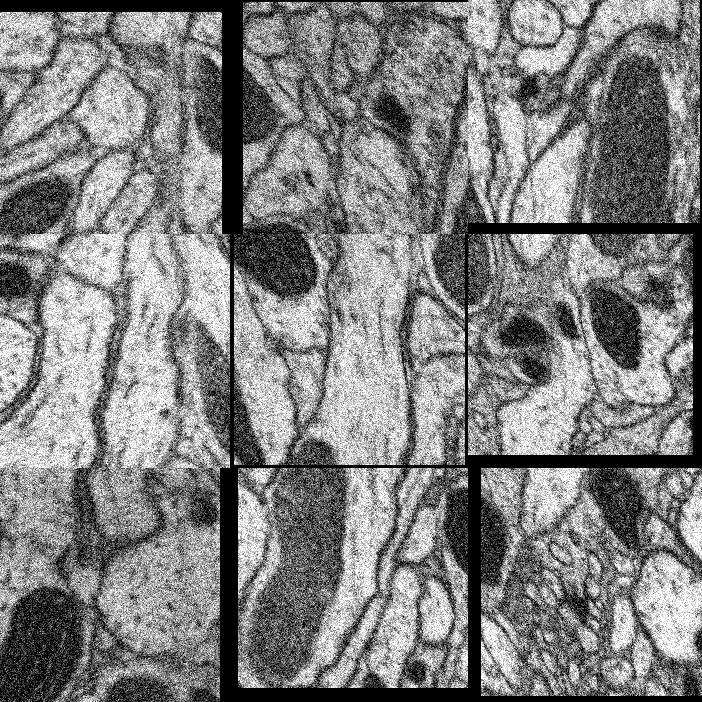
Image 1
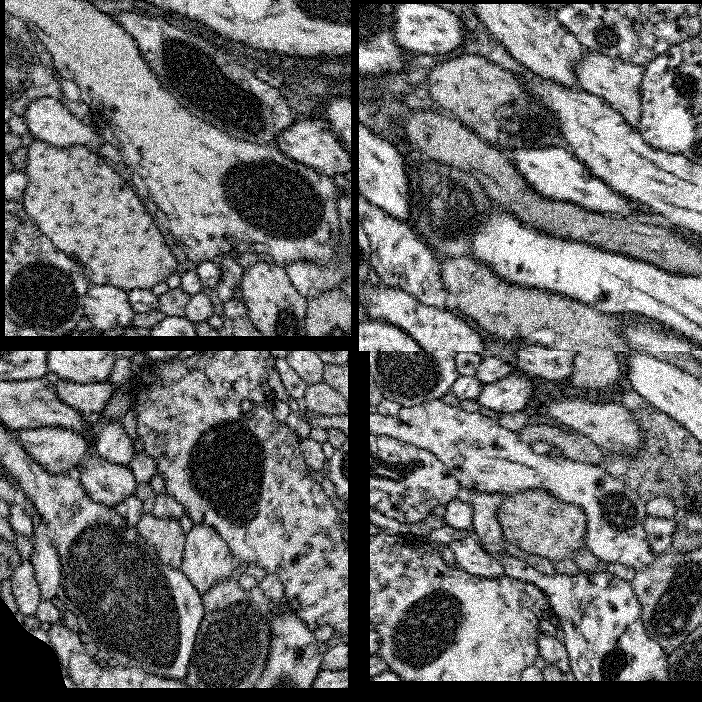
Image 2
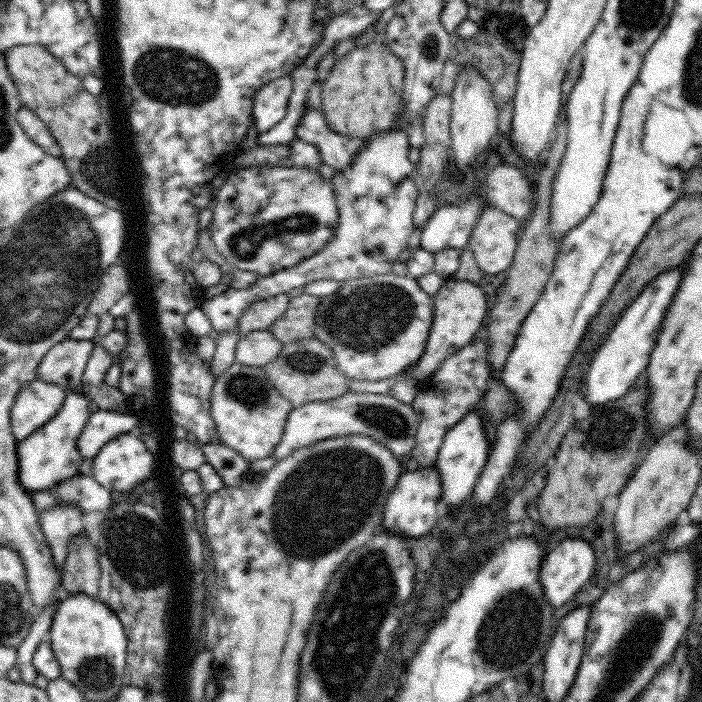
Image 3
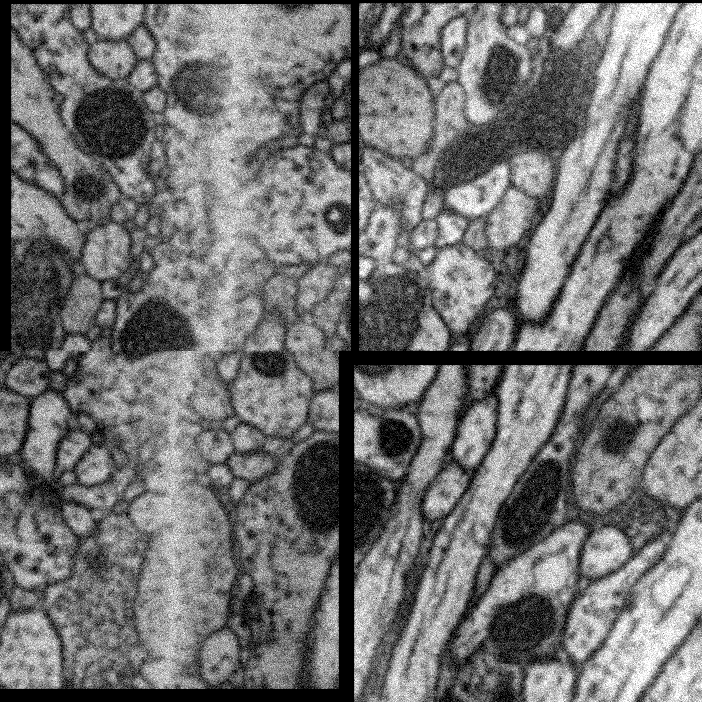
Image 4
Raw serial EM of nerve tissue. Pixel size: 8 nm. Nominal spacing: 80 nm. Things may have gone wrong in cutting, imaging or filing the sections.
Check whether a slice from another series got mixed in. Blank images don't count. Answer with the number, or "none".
1

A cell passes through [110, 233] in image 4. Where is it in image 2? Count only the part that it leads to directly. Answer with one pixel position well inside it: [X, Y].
[208, 559]

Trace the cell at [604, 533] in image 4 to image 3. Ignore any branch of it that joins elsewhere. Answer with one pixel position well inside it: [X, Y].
[564, 571]

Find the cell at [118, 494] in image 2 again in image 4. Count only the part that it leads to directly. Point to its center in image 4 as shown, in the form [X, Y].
[31, 377]

